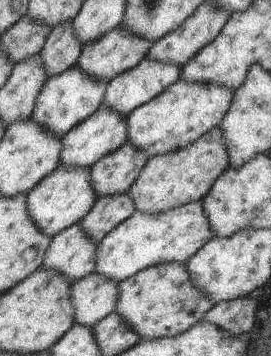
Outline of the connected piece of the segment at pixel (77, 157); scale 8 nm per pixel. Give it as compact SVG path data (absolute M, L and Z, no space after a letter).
M100 107L94 115L75 125L70 132L61 137L63 142L62 166L84 166L90 169L95 161L116 152L128 142L126 117L110 108Z

